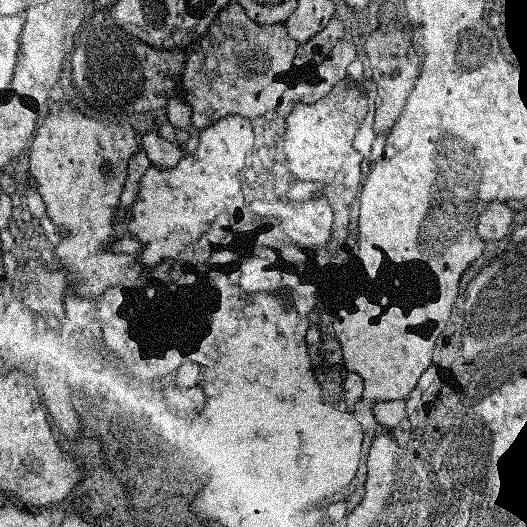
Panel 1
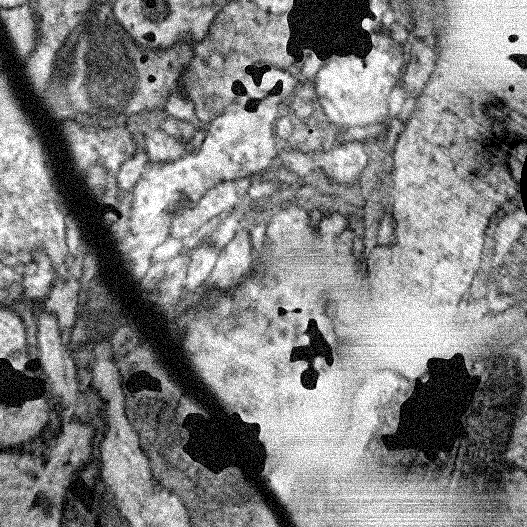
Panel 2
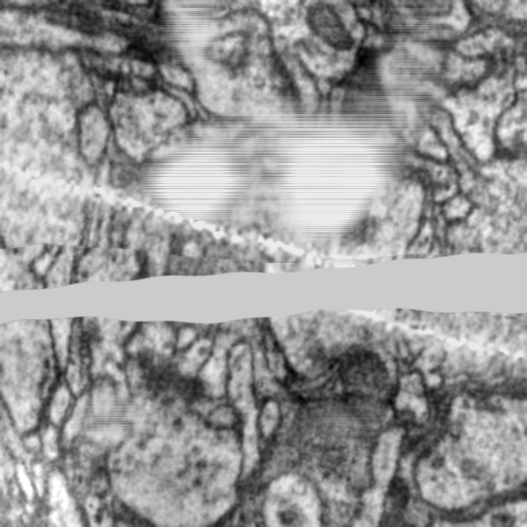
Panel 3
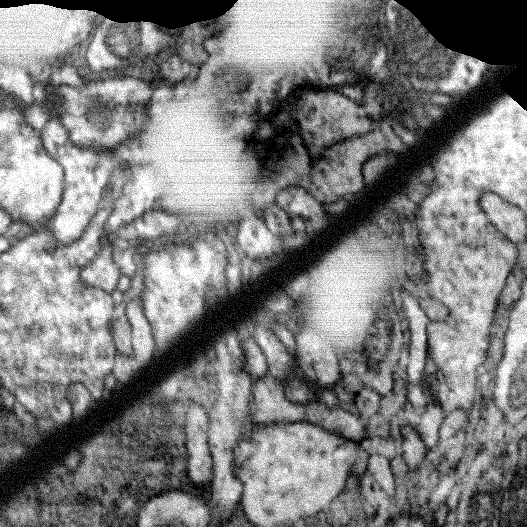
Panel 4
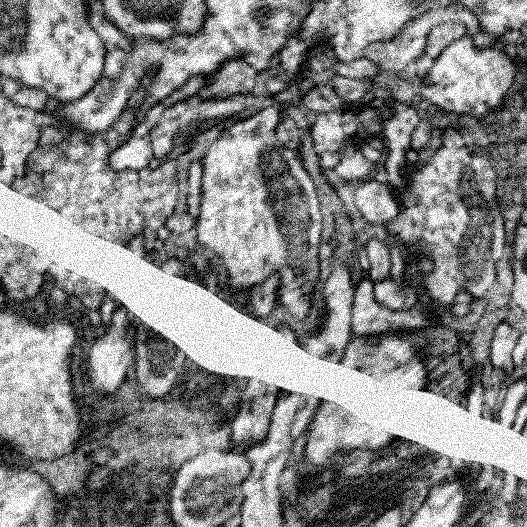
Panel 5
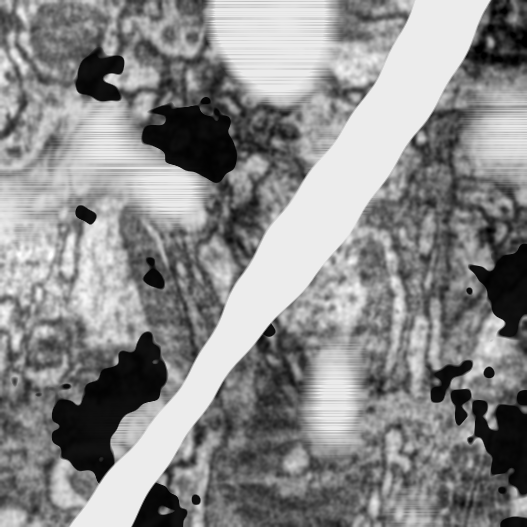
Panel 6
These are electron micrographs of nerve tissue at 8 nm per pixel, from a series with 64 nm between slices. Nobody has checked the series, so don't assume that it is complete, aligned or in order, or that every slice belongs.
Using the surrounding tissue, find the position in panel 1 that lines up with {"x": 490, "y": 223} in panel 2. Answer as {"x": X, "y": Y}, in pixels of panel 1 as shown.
{"x": 452, "y": 277}

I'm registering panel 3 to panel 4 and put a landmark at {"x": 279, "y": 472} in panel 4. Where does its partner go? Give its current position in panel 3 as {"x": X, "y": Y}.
{"x": 190, "y": 475}

